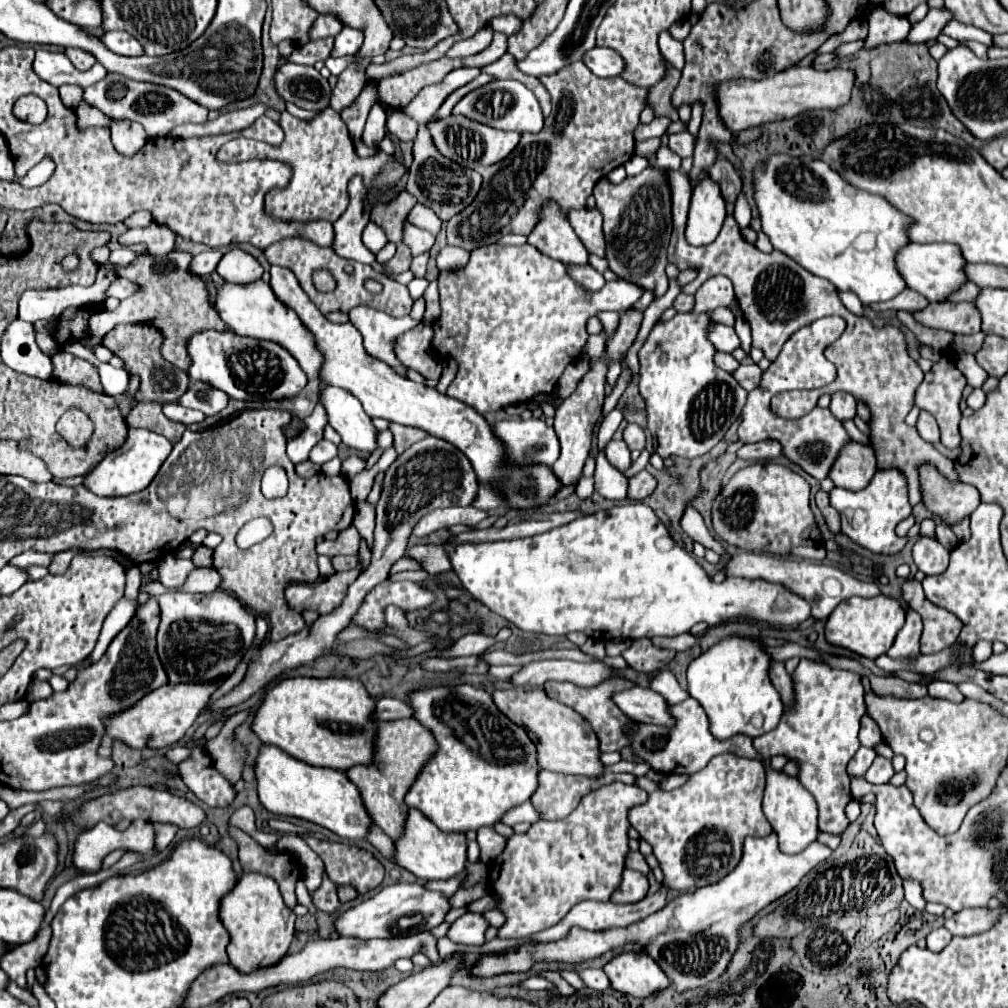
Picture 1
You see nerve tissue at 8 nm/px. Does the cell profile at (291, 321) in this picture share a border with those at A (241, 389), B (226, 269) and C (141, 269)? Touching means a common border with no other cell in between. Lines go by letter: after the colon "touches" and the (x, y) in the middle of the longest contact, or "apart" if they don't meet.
A: touches (275, 343)
B: touches (242, 284)
C: touches (219, 316)

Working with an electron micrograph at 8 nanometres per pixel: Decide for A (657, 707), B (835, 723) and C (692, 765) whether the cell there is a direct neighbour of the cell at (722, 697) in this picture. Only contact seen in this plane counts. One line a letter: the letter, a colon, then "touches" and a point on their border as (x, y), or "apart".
A: apart
B: touches (771, 730)
C: touches (708, 724)

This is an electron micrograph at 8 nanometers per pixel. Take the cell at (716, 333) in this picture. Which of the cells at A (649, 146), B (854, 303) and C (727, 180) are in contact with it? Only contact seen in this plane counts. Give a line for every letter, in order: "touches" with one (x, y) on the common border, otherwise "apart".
A: apart
B: apart
C: apart

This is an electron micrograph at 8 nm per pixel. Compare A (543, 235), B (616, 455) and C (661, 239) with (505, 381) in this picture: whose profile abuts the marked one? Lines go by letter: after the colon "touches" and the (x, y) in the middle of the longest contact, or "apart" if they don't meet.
A: touches (545, 254)
B: apart
C: touches (631, 283)

